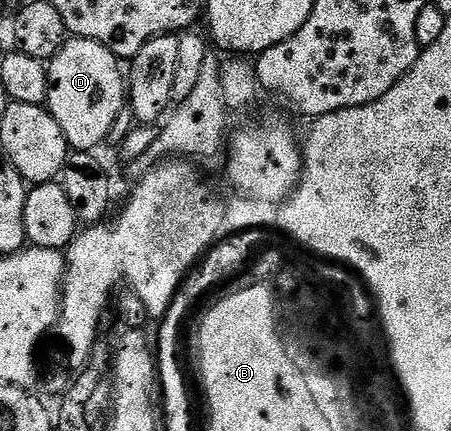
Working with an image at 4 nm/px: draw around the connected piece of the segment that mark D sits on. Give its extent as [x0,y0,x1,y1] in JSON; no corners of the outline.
[45,38,128,154]

